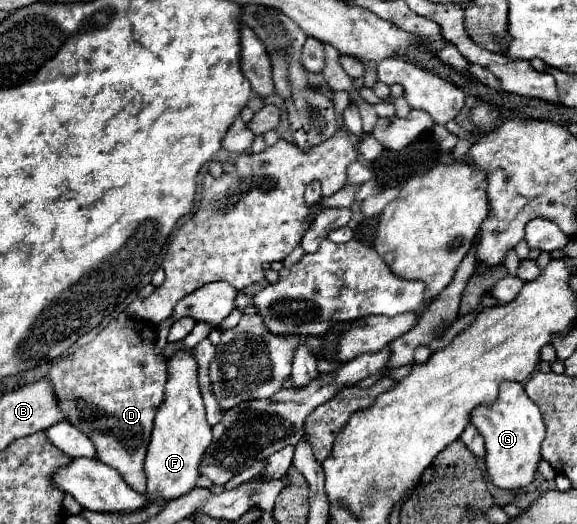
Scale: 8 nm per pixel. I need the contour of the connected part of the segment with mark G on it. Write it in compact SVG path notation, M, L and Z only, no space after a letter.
M502 381L500 395L490 407L476 407L472 425L480 429L486 445L486 471L490 481L500 489L522 489L536 479L540 455L540 443L546 437L546 427L538 405L526 395L524 387L516 381Z

